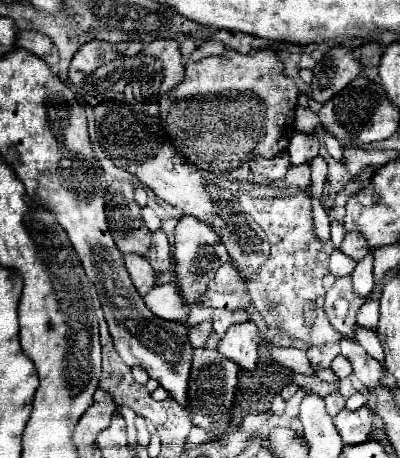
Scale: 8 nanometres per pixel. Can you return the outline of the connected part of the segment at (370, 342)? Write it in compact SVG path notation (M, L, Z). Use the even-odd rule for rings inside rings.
M356 323L356 341L362 343L362 347L364 347L374 359L378 359L378 361L384 359L380 339L378 339L378 335L376 335L374 331L366 331L364 327L360 327L360 325Z

